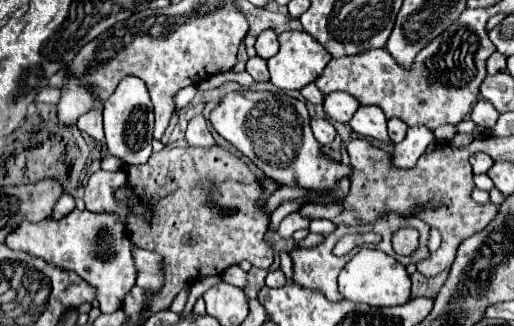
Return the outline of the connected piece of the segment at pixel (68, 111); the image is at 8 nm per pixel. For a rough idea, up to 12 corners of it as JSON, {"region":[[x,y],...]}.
{"region":[[69,78],[57,118],[75,124],[93,106],[91,86]]}

